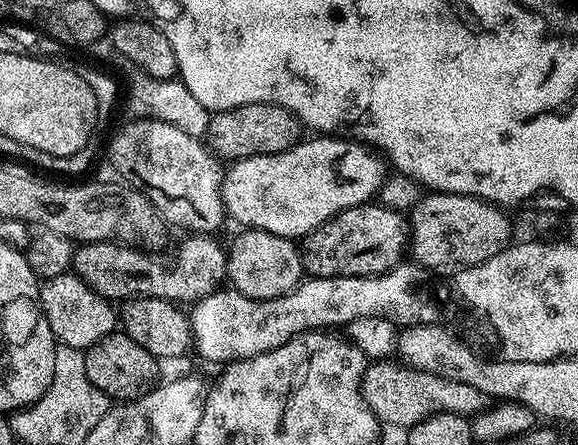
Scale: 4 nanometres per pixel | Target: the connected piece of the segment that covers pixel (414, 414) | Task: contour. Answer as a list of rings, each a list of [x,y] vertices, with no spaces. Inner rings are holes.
[[[375,361],[368,366],[363,375],[363,396],[379,418],[380,424],[392,423],[395,427],[410,429],[421,421],[441,413],[472,416],[479,411],[486,411],[489,397],[473,385],[465,385],[465,381],[449,381],[445,377],[437,377],[433,373],[418,371],[402,362]]]

